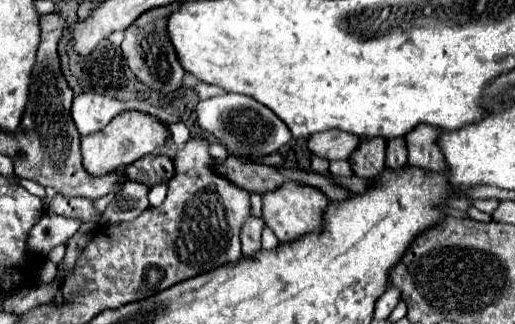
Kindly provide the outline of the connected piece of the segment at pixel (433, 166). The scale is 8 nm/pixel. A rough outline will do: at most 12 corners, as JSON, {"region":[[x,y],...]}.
{"region":[[417,125],[405,137],[409,165],[445,169],[445,129]]}

